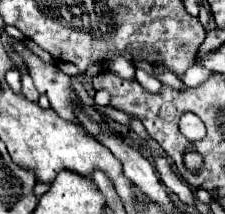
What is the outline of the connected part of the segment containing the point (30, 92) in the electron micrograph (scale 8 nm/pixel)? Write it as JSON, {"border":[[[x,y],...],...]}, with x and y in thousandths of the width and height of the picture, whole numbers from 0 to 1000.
{"border":[[[102,346],[93,383],[102,383],[102,449],[129,458],[129,467],[147,467],[147,477],[164,477],[173,467],[173,430],[164,430],[164,411],[147,393],[147,364],[129,346]]]}

